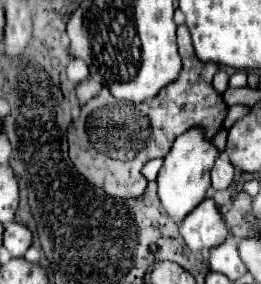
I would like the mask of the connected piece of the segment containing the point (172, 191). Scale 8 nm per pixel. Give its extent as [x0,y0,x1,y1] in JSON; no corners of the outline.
[157,128,219,222]

